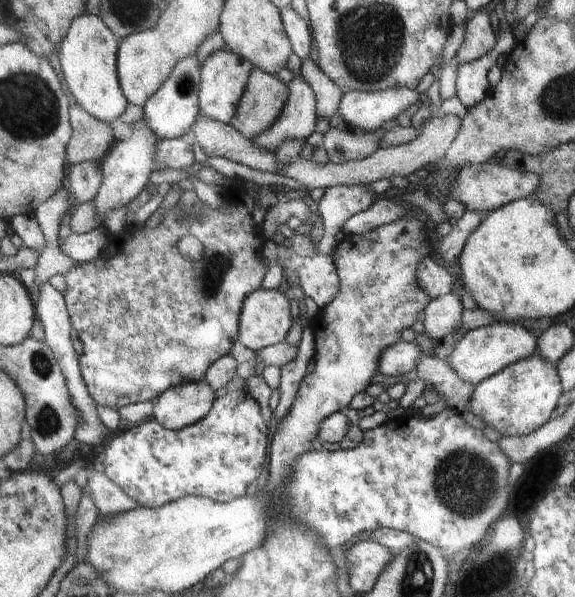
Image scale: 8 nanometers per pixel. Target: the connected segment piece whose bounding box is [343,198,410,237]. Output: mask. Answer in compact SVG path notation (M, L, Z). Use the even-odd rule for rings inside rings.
M395 198L377 200L369 210L350 218L345 223L343 233L348 237L353 236L353 234L357 236L365 234L366 232L371 232L375 230L375 228L381 228L381 226L391 224L405 217L408 210L410 209L403 206L400 207L399 204L395 202Z

